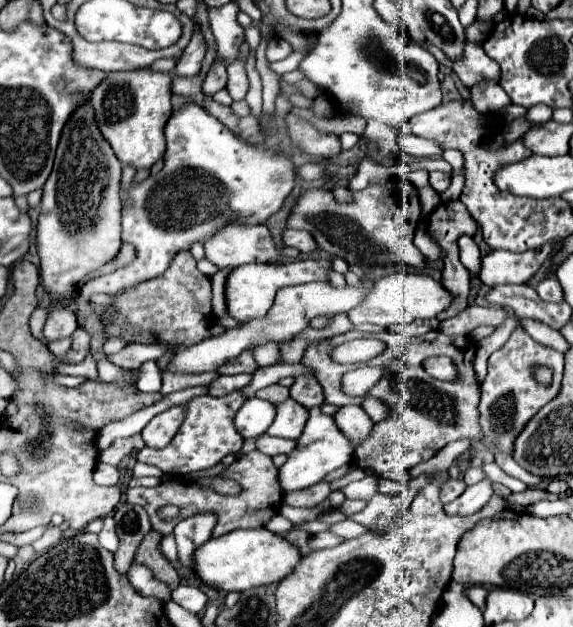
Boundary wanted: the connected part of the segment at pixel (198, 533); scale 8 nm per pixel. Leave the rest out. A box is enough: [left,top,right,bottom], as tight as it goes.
[175,513,217,569]

